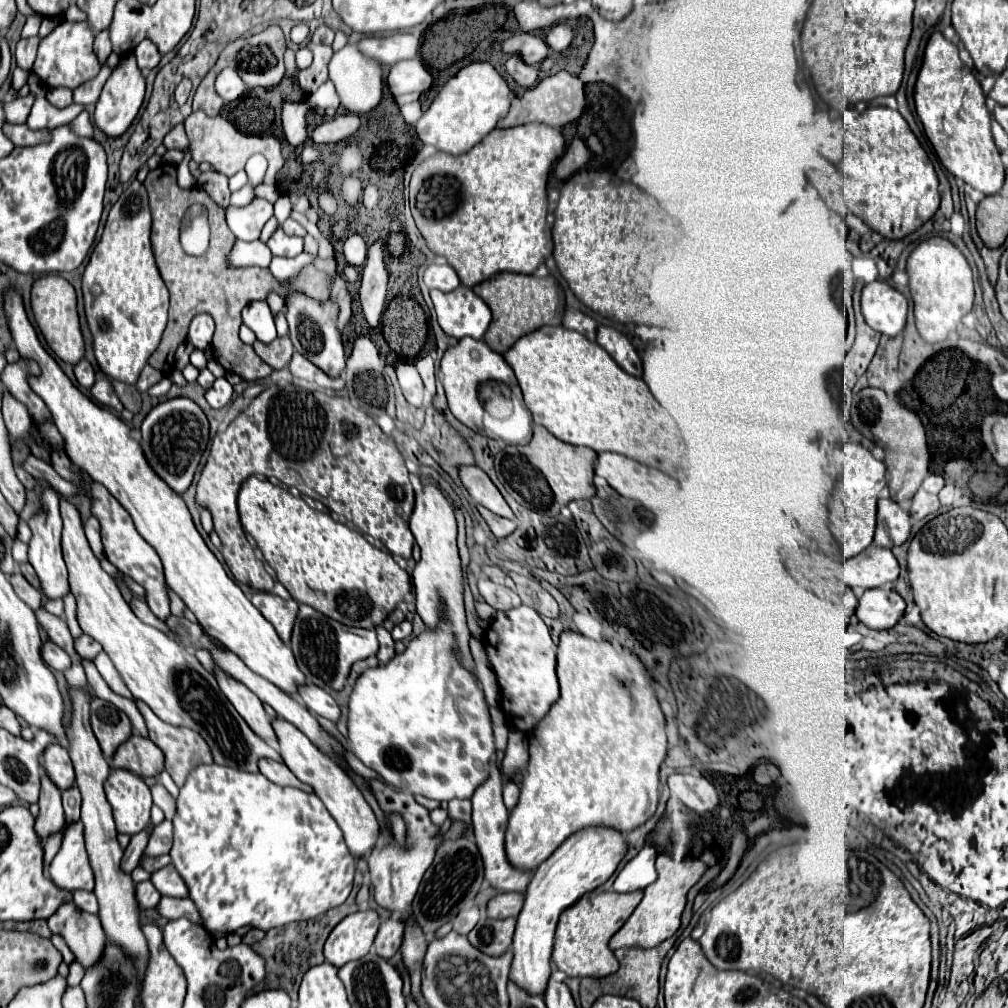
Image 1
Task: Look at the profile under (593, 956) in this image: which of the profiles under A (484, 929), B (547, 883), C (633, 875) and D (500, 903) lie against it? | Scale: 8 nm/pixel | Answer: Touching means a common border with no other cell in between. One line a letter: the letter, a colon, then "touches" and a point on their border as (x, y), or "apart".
A: apart
B: touches (557, 923)
C: touches (626, 892)
D: apart

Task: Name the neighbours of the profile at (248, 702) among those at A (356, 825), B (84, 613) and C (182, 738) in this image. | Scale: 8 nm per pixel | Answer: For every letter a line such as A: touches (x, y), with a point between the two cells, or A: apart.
A: touches (273, 733)
B: touches (240, 714)
C: apart

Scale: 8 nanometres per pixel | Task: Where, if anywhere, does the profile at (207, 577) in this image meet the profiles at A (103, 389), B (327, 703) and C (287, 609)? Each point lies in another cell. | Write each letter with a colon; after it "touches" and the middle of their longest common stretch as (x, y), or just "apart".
A: touches (105, 406)
B: touches (297, 687)
C: touches (268, 621)

